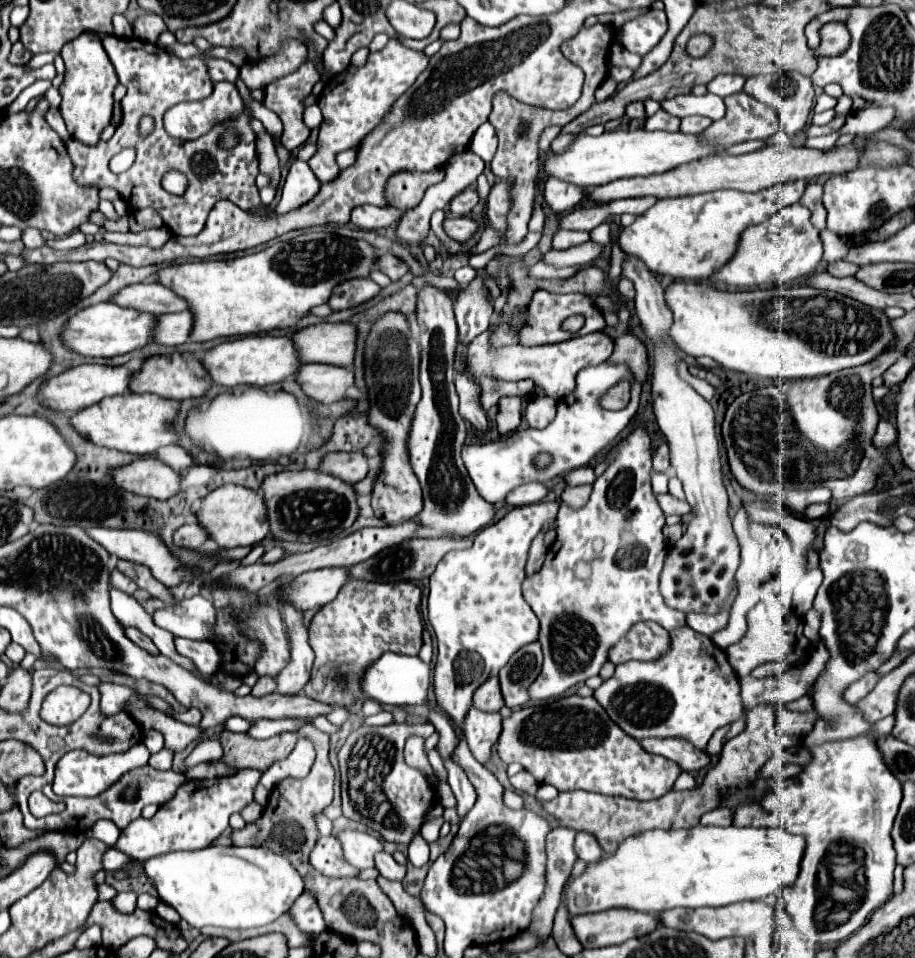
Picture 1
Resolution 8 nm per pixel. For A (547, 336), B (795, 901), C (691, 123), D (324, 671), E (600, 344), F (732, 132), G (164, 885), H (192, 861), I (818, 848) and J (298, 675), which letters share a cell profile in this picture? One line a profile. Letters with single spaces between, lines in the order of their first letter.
A
B I
C
D
E
F
G H
J

